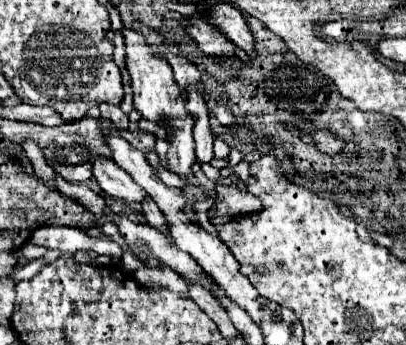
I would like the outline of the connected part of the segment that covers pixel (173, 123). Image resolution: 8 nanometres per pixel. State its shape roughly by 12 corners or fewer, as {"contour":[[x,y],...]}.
{"contour":[[121,26],[133,108],[169,124],[167,162],[189,186],[185,214],[207,194],[189,184],[197,160],[185,90],[145,36]]}

